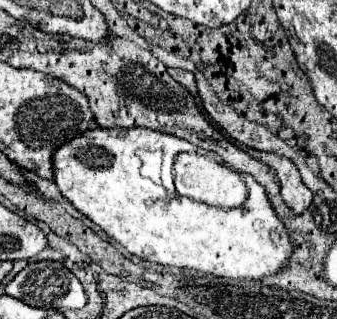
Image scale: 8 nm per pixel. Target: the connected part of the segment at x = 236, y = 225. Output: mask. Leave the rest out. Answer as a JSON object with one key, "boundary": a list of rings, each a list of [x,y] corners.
{"boundary":[[[92,127],[80,137],[64,143],[54,153],[54,181],[60,193],[88,219],[92,219],[104,233],[116,239],[132,255],[178,269],[194,269],[220,279],[262,279],[280,273],[290,263],[290,251],[294,249],[292,237],[284,227],[284,221],[278,217],[272,207],[264,187],[246,175],[248,201],[242,207],[218,209],[204,203],[196,203],[188,197],[180,197],[174,189],[172,179],[162,179],[162,173],[174,165],[176,155],[188,149],[198,149],[186,139],[152,131],[152,129],[124,129],[124,127]]]}

